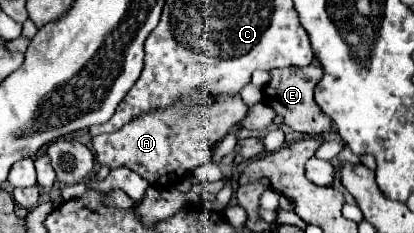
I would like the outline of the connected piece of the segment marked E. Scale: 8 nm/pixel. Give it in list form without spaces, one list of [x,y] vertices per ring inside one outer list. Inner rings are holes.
[[[305,66],[305,68],[281,68],[271,72],[271,82],[263,88],[263,102],[269,104],[281,118],[283,122],[301,134],[325,134],[331,128],[331,120],[323,116],[319,106],[313,100],[313,88],[321,78],[321,68],[319,66]]]

